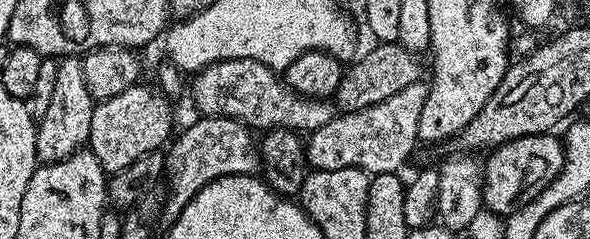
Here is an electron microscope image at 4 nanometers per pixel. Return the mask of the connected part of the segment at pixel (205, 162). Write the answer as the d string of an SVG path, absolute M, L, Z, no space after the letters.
M201 116L199 120L194 122L180 138L177 136L166 149L164 171L168 198L162 217L168 223L180 218L182 211L192 202L194 195L202 191L202 187L214 183L220 177L239 173L256 175L262 169L258 141L248 126L238 119L229 117Z

